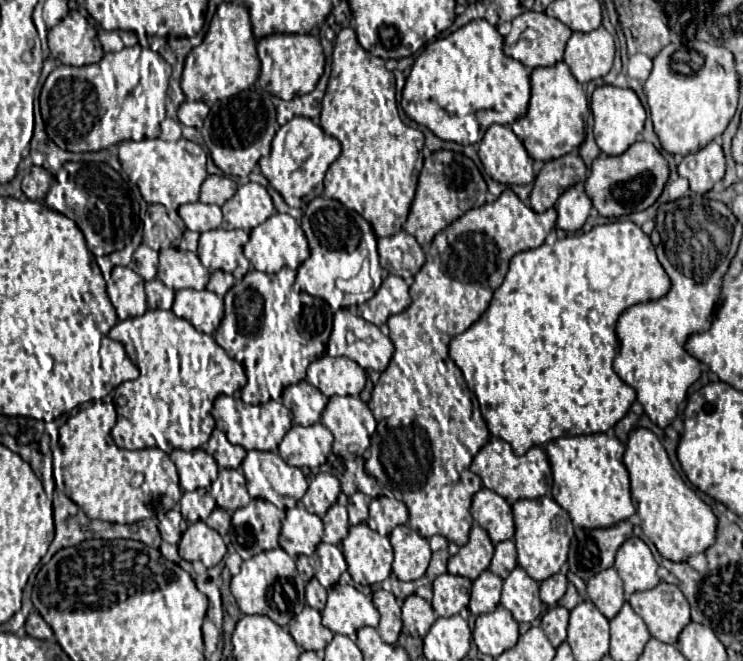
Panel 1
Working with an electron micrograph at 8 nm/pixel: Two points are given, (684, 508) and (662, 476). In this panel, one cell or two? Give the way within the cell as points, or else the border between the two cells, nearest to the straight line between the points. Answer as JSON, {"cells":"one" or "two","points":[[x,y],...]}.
{"cells":"one","points":[[666,485]]}

